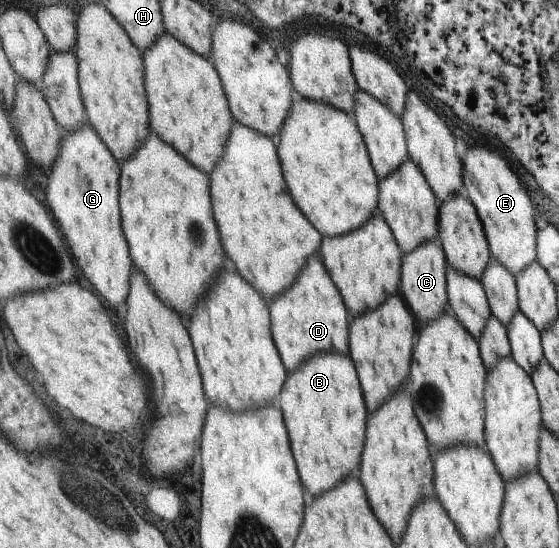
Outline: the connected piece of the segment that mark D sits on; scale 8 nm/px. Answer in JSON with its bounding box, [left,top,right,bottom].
[268,254,352,373]

